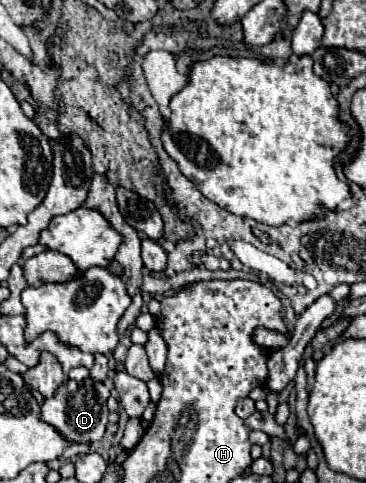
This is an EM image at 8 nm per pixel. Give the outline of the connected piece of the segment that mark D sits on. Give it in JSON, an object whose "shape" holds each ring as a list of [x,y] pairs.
{"shape":[[[91,378],[79,382],[79,390],[77,390],[77,382],[65,380],[63,386],[59,386],[59,390],[55,392],[55,396],[45,400],[45,404],[41,406],[41,418],[43,422],[55,426],[71,442],[85,442],[85,444],[97,442],[103,438],[107,426],[107,416],[109,416],[107,398],[109,398],[109,390],[103,384],[93,382]]]}

